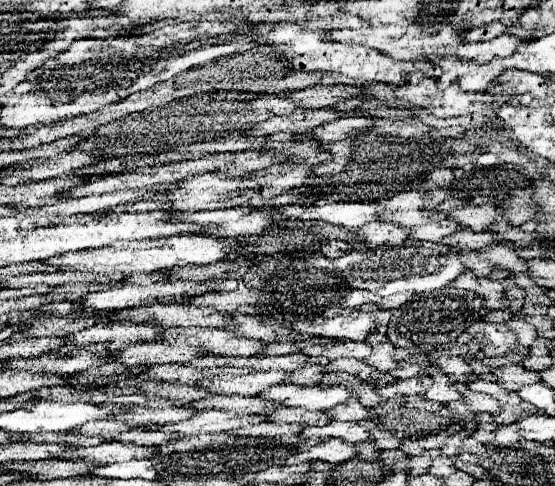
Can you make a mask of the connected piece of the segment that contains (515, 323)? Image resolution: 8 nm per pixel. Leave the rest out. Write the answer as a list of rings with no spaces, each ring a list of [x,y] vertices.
[[[513,317],[507,325],[509,325],[511,331],[515,331],[517,341],[523,347],[529,347],[537,339],[537,329],[531,323],[527,323],[523,317]]]

